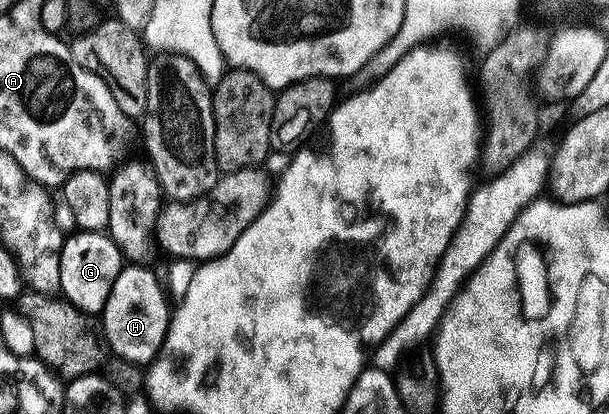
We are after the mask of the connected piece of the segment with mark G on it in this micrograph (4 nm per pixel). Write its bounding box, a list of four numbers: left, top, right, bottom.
[59,230,126,317]

